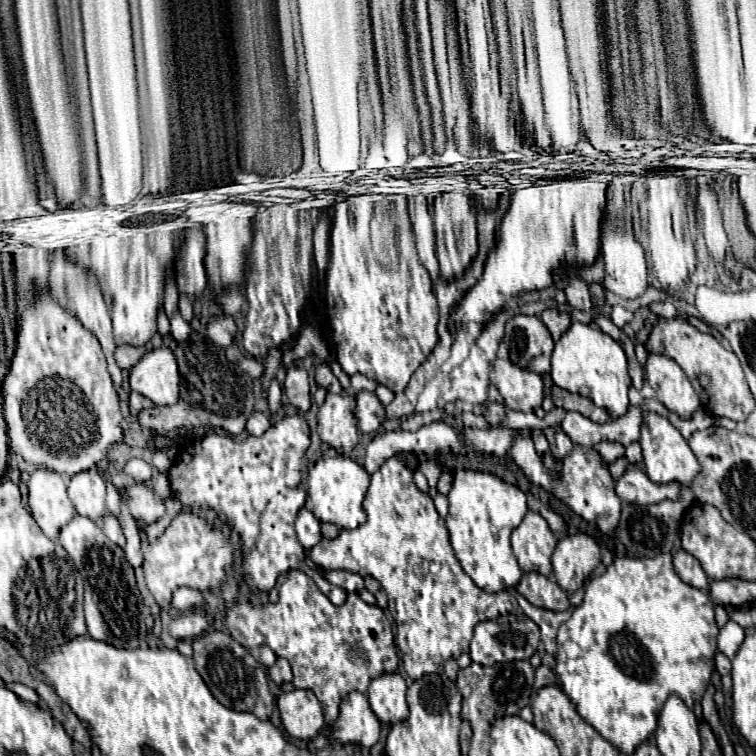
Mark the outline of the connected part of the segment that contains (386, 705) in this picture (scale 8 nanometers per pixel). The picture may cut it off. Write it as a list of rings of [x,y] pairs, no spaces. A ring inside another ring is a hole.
[[[384,673],[372,679],[368,689],[368,703],[374,715],[388,725],[400,723],[408,717],[406,683],[400,673]]]

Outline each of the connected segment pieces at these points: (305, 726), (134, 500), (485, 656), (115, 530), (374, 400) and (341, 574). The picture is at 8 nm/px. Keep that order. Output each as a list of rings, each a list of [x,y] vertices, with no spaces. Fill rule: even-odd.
[[[290,691],[278,697],[280,719],[290,737],[312,739],[324,727],[324,711],[312,691]]]
[[[134,483],[128,491],[128,507],[134,519],[144,519],[148,525],[164,517],[166,505],[164,501],[156,495],[154,489],[150,489],[144,483]]]
[[[500,615],[494,621],[482,621],[476,625],[474,637],[470,643],[470,657],[474,663],[480,663],[480,665],[530,659],[536,653],[538,643],[540,643],[540,629],[528,617]]]
[[[110,513],[104,515],[104,519],[102,519],[102,531],[104,531],[104,535],[106,535],[108,539],[112,539],[116,545],[124,547],[126,539],[124,539],[124,533],[122,533],[122,527],[120,527],[118,517],[112,517]]]
[[[358,391],[354,415],[356,415],[356,425],[360,433],[376,433],[380,423],[384,421],[384,407],[374,393]]]
[[[324,571],[322,573],[324,579],[328,579],[332,585],[342,587],[346,593],[360,593],[364,589],[364,581],[358,573],[350,573],[350,571]]]

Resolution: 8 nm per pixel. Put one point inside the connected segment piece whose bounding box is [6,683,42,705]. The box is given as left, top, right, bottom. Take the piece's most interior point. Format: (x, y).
(22, 691)

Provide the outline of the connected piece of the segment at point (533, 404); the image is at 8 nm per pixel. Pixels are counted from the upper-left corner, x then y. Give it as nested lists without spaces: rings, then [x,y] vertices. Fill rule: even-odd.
[[[498,357],[496,363],[492,365],[490,379],[498,387],[508,409],[528,413],[542,405],[544,383],[540,375],[524,371],[508,363],[508,359]]]

